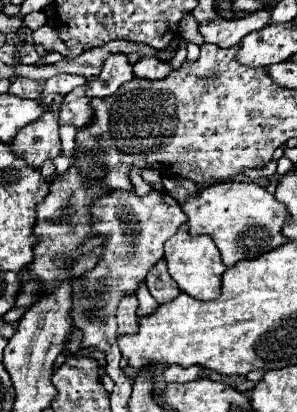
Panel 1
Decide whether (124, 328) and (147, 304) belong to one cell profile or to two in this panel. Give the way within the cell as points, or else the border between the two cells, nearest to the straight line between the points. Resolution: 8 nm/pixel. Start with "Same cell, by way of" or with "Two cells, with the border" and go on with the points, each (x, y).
Two cells, with the border (136, 295), (138, 300), (136, 315), (138, 319)

